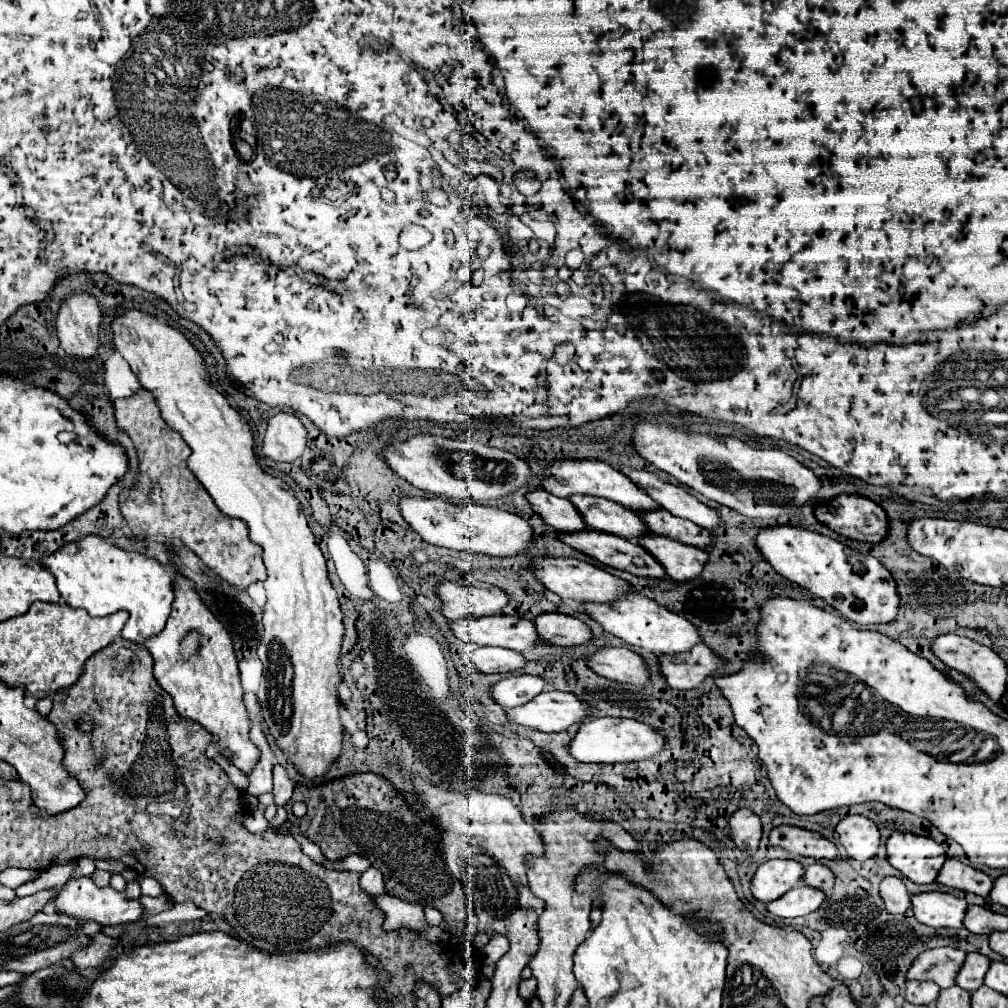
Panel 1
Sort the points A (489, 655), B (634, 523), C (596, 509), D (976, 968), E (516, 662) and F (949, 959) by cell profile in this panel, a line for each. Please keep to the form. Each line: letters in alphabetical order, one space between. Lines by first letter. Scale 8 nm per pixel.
A E
B C
D
F

